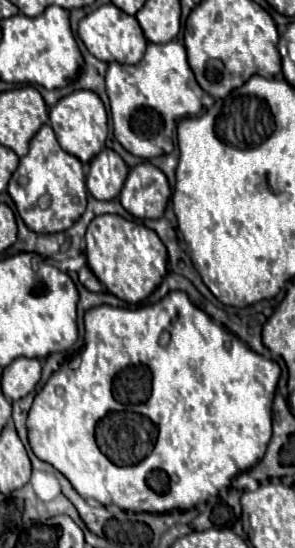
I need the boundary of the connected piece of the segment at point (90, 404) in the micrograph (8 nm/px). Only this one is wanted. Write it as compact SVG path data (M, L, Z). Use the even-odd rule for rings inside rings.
M169 292L163 300L159 300L153 306L139 306L139 308L113 308L113 306L97 306L91 308L85 314L85 344L81 350L81 366L77 370L61 366L60 370L56 371L47 384L41 388L41 392L35 396L33 406L29 410L27 416L27 432L29 432L29 446L35 452L35 456L43 462L49 462L55 470L59 470L63 476L67 476L67 480L71 480L71 486L85 498L93 498L101 504L115 504L123 510L133 510L133 512L151 512L151 514L159 514L159 512L171 512L171 510L191 510L193 506L197 506L199 502L207 500L209 496L219 494L223 488L231 486L231 480L249 470L253 464L257 464L269 444L271 438L271 404L273 404L273 394L276 393L279 381L279 364L273 360L263 358L261 354L249 350L239 338L235 338L235 334L227 332L227 328L215 324L203 310L199 310L197 306L191 304L191 300L187 298L185 292ZM119 410L129 410L129 412L139 412L143 416L147 416L159 430L157 442L153 452L141 460L135 466L115 466L107 460L105 454L101 454L101 450L95 444L95 426L97 422L107 414L107 412L119 412ZM153 470L165 470L171 478L171 488L167 494L157 494L153 492L145 478L149 472Z

